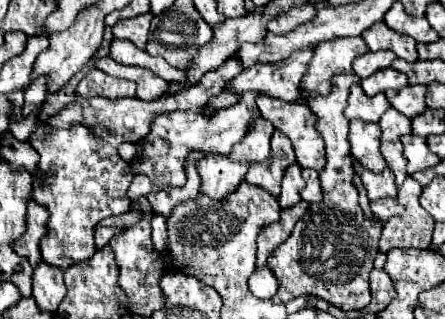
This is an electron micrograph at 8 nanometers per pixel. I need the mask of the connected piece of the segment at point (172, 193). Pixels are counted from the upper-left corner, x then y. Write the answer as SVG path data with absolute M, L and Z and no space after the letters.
M194 152L194 154L190 154L190 158L186 158L186 184L184 186L180 186L180 188L166 186L166 190L158 190L158 192L148 196L154 214L170 218L174 206L178 206L178 204L182 204L182 202L186 202L190 198L198 198L200 176L198 176L196 164L204 156L206 154L202 154L202 152Z

